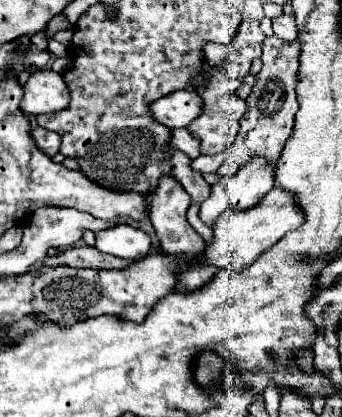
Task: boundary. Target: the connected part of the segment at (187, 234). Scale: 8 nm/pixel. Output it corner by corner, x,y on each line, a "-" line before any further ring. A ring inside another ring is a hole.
162,177
160,185
156,187
156,193
150,199
150,219
156,229
156,235
160,239
162,251
164,253
174,253
174,255
186,255
188,259
200,257
204,251
204,239
192,229
192,225
186,219
186,211
190,207
190,195
184,193
184,189
172,179
172,177

